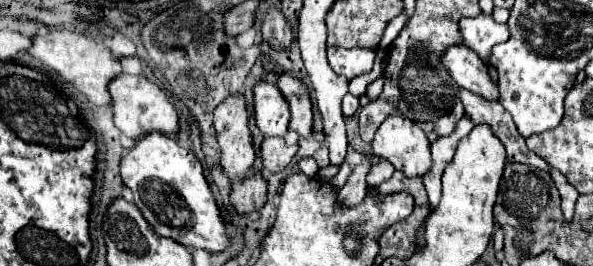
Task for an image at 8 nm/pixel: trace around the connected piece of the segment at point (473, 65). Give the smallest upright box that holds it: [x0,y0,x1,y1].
[443,44,499,102]

